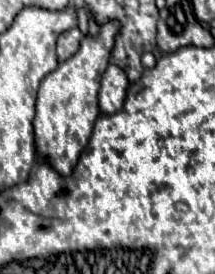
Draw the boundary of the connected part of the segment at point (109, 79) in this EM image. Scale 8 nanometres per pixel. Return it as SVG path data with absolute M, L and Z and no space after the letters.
M109 65L107 71L101 77L101 89L99 89L99 109L103 111L119 111L123 107L123 99L129 87L129 79L125 71L117 65Z

